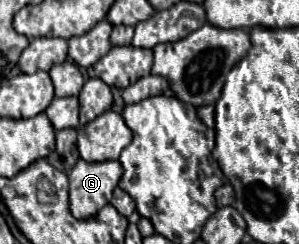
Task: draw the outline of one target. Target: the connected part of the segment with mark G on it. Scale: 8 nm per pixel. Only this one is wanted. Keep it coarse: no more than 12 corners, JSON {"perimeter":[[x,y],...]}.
{"perimeter":[[119,161],[69,171],[75,219],[95,217],[123,175]]}

